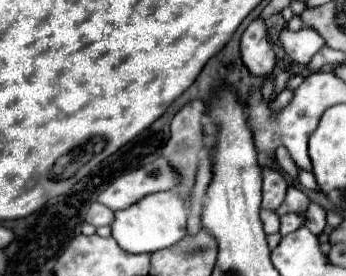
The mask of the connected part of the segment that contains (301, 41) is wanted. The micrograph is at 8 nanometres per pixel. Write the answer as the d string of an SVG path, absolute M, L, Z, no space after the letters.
M285 28L281 32L281 44L293 62L307 64L323 48L325 42L313 28L301 28L299 32Z

